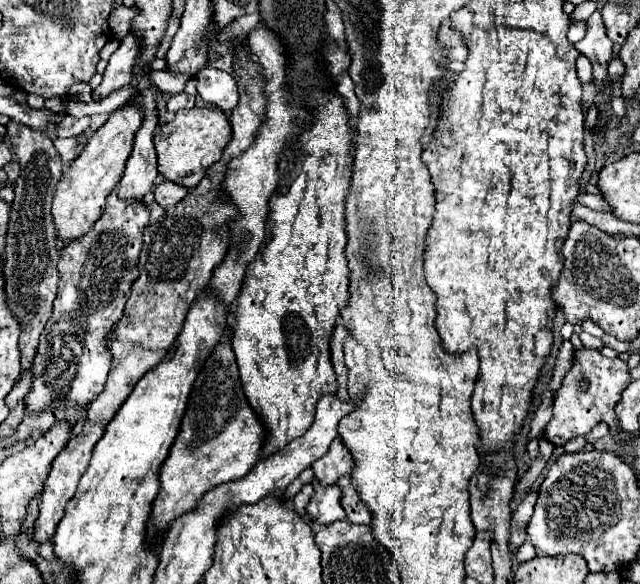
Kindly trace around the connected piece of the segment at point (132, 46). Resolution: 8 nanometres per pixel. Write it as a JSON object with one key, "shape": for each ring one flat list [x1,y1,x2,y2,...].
{"shape":[[128,32,120,48,112,54,102,84,92,92,94,100,106,98,110,92,128,84,134,70,134,60,138,60,138,36,134,36,134,32]]}

